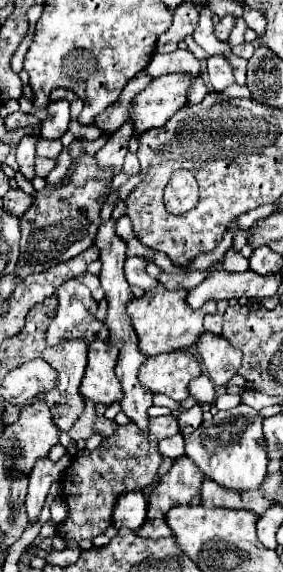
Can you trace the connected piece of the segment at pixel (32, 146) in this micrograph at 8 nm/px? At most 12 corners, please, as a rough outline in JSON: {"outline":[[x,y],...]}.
{"outline":[[24,137],[16,147],[16,159],[20,173],[26,181],[36,177],[36,141]]}

